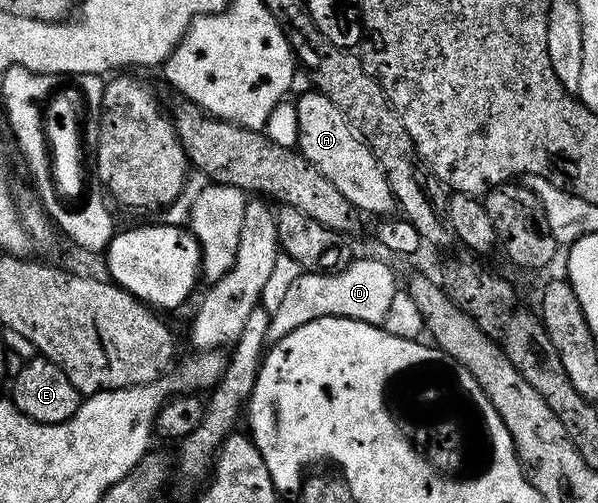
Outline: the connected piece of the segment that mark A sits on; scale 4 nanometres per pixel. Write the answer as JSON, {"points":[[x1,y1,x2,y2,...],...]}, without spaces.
{"points":[[309,88,306,94,297,98,297,143,296,149,312,166,319,168,343,196,358,211,389,216,395,210,395,199,389,187,387,176,375,160,371,148,364,138,354,130,353,125,343,116,343,112,326,94,316,88]]}

